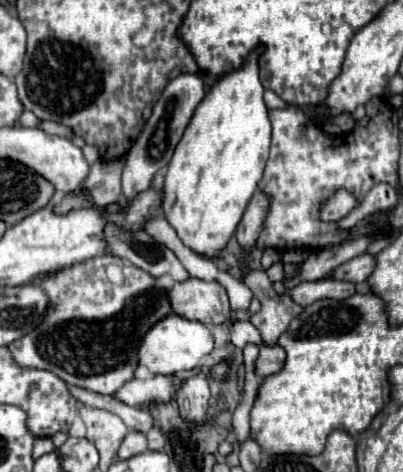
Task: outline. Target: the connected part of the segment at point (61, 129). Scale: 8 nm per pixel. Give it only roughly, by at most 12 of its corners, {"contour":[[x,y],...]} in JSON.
{"contour":[[39,122],[37,128],[41,128],[47,134],[63,136],[73,136],[67,126],[49,122]]}

